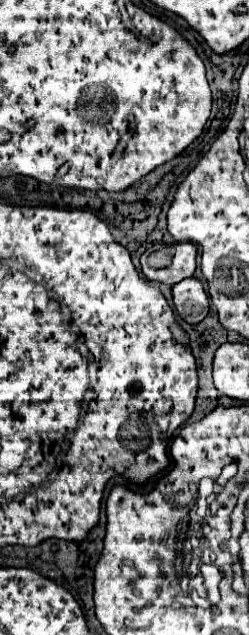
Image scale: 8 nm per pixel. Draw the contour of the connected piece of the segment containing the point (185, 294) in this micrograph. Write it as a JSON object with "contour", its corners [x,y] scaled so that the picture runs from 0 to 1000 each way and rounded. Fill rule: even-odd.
{"contour":[[[747,438],[691,450],[699,482],[731,504],[755,510],[795,510],[835,498],[835,463],[819,460],[803,441]]]}

